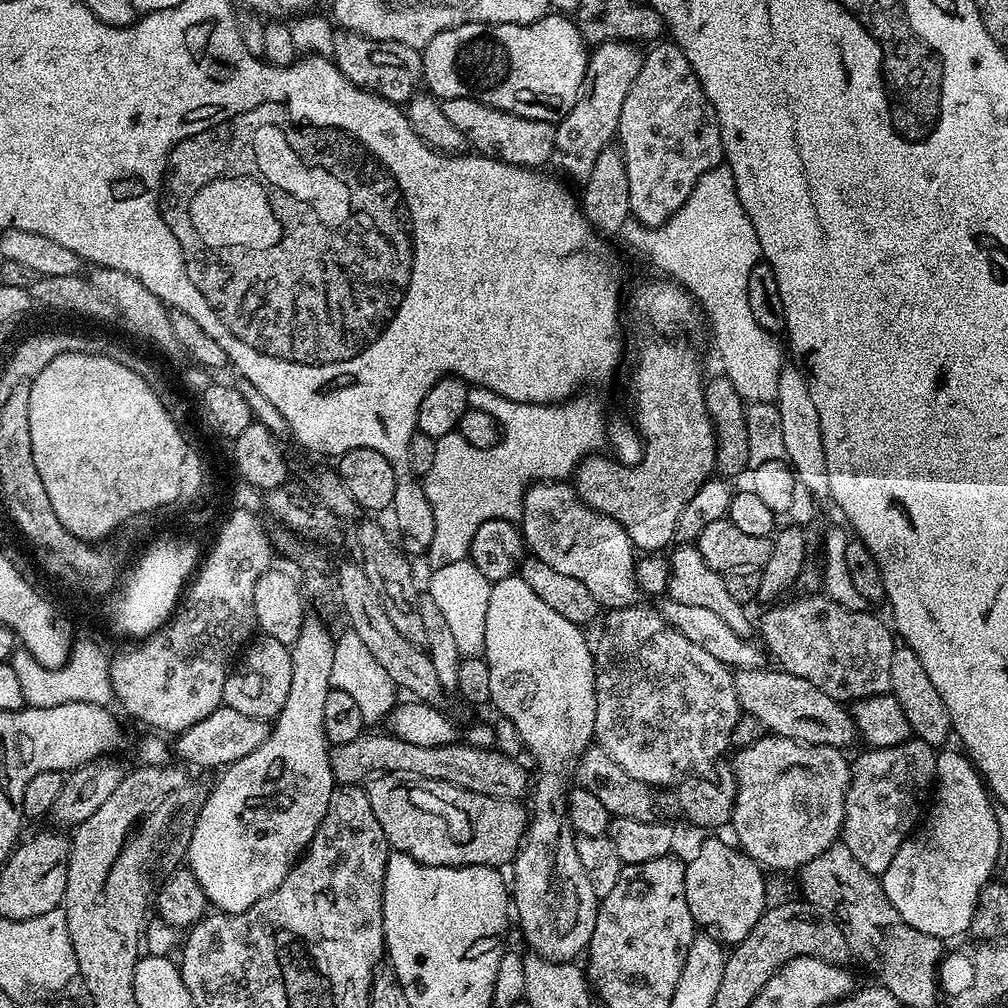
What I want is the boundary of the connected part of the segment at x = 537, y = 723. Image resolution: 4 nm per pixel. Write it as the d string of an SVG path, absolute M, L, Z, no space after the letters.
M517 574L510 578L502 578L493 583L490 590L490 603L486 605L486 642L484 643L483 658L490 666L490 701L491 707L496 707L500 711L499 715L512 723L513 733L522 743L528 747L530 755L536 759L536 764L540 767L540 773L535 773L534 783L531 785L530 792L530 827L525 835L524 843L520 845L520 851L516 853L514 863L510 871L510 900L514 905L514 920L520 923L520 932L524 935L524 940L529 944L531 951L537 956L544 956L548 960L558 960L561 962L572 962L577 959L576 955L583 953L588 947L590 938L594 934L594 922L596 921L596 910L598 907L598 897L594 894L594 889L590 886L590 878L586 878L586 870L582 870L582 862L578 862L578 850L576 849L577 833L573 832L571 824L568 823L568 793L570 791L570 781L573 779L577 761L580 755L593 743L596 735L594 718L596 717L596 658L593 645L588 644L584 637L585 629L581 625L569 622L562 618L562 614L557 614L526 586L523 578Z

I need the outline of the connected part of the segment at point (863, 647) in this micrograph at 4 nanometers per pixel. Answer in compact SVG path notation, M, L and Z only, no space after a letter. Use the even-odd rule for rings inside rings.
M818 594L818 596L800 596L797 600L789 599L787 602L777 603L775 606L769 607L768 612L761 618L760 624L758 620L758 636L766 647L766 652L769 657L772 656L777 660L775 663L779 665L781 669L790 674L798 674L798 678L806 678L806 682L812 683L813 686L818 686L818 690L822 690L822 694L830 694L830 698L841 702L855 702L858 700L864 700L868 696L883 696L891 693L892 683L890 682L890 658L894 658L894 650L898 647L897 641L894 639L894 632L887 623L883 624L876 616L871 616L871 611L855 612L854 610L844 609L826 596L825 594Z

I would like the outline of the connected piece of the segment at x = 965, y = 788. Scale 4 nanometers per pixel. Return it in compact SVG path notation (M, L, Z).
M940 750L936 754L934 799L930 811L919 831L898 846L898 854L894 854L890 866L886 866L882 883L894 910L898 910L898 914L902 914L914 930L922 930L922 934L948 942L951 936L960 936L971 929L978 898L993 879L996 859L1001 859L1002 853L994 800L984 777L963 751L944 751L948 750Z

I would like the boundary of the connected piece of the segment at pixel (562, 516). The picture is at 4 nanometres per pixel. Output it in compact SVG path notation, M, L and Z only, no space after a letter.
M537 481L524 493L520 529L529 553L546 566L583 582L605 609L625 608L637 603L637 553L632 540L614 522L586 507L575 489L563 481Z

